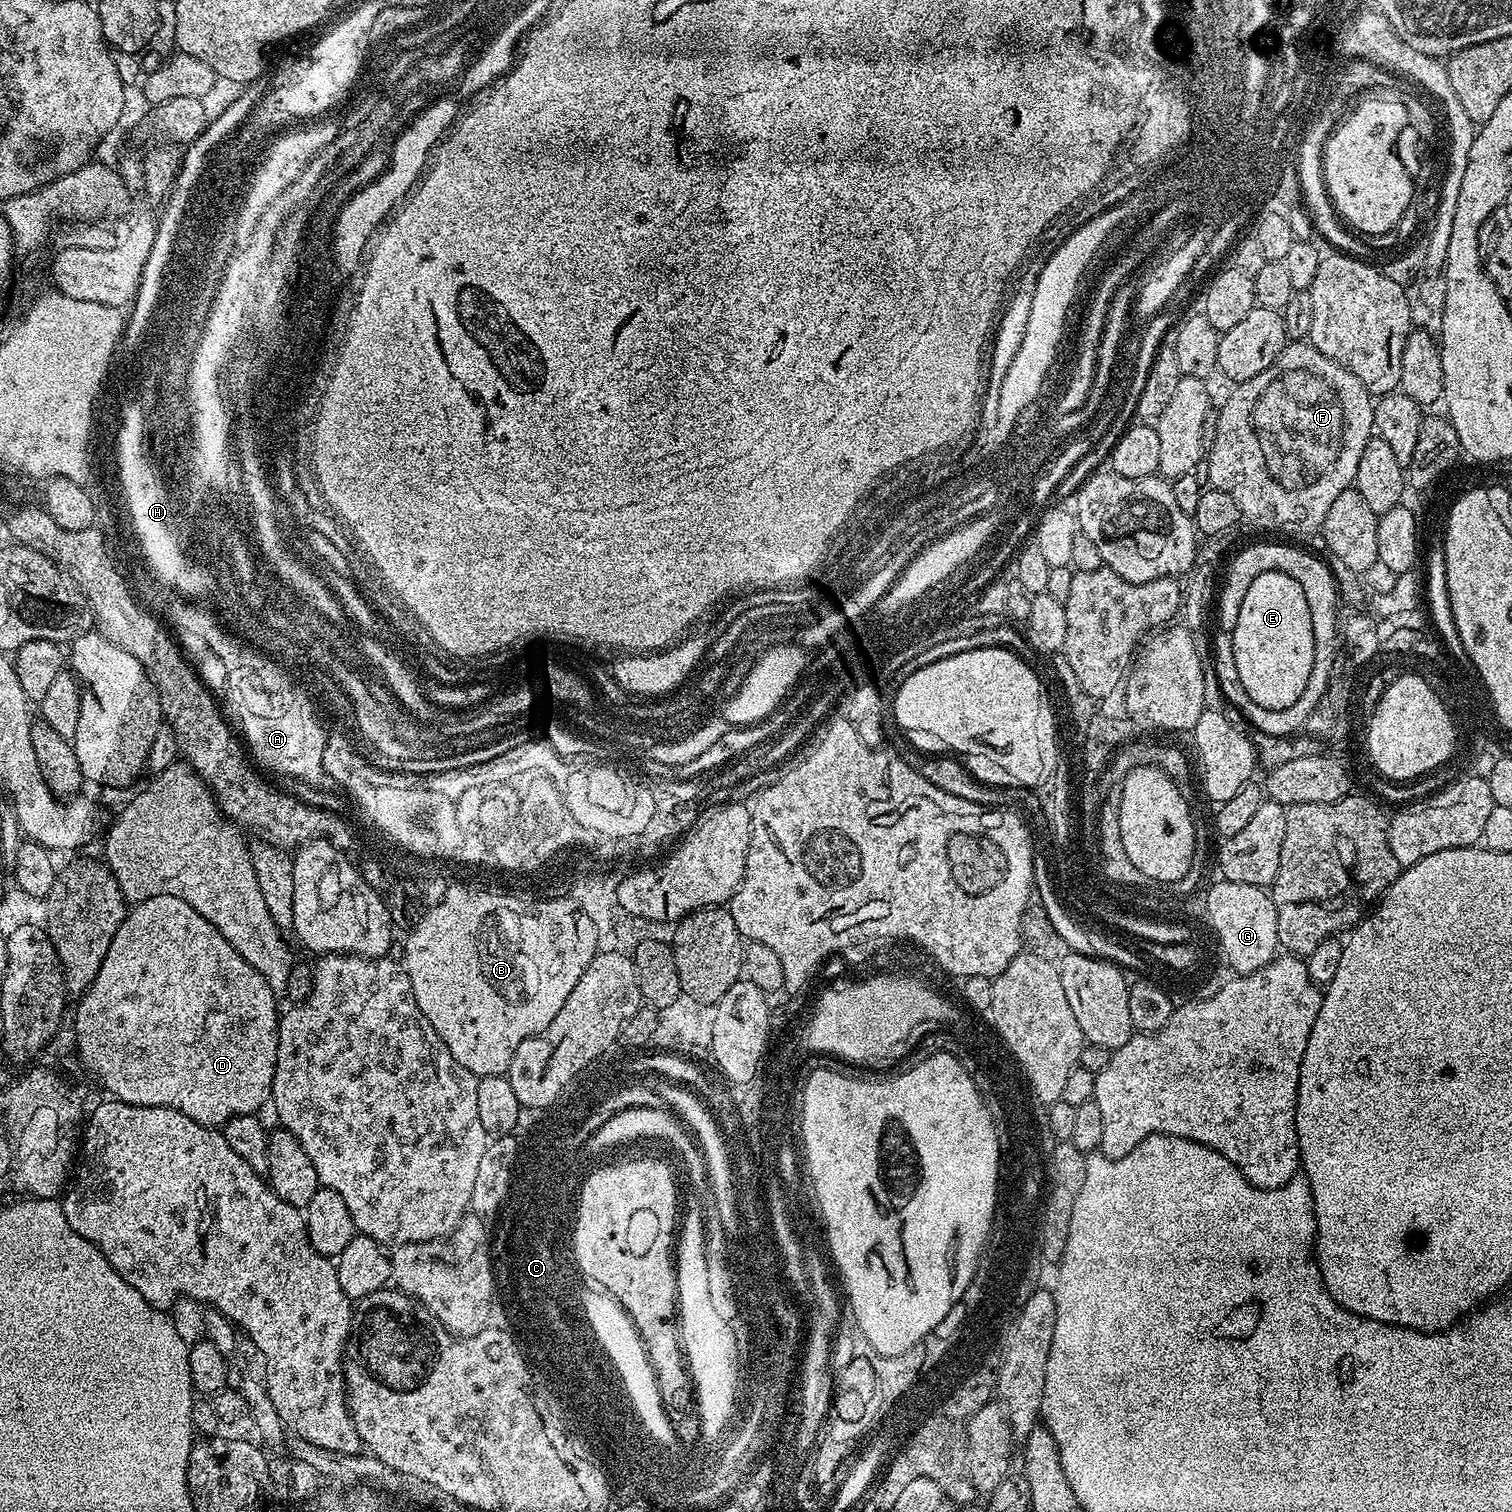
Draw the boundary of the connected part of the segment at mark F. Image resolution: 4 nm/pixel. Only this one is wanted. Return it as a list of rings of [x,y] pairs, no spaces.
[[[1292,342],[1280,352],[1276,363],[1262,370],[1262,374],[1254,374],[1254,378],[1241,380],[1235,385],[1236,388],[1224,400],[1224,405],[1220,408],[1220,417],[1215,417],[1214,431],[1212,434],[1212,446],[1206,452],[1206,466],[1208,464],[1207,483],[1213,488],[1222,490],[1238,502],[1238,510],[1245,521],[1257,524],[1260,528],[1273,528],[1276,532],[1285,532],[1285,537],[1308,536],[1311,532],[1319,533],[1324,527],[1324,519],[1330,511],[1330,506],[1334,506],[1334,498],[1342,494],[1342,490],[1353,487],[1358,474],[1358,461],[1362,459],[1362,450],[1366,450],[1366,442],[1374,435],[1372,426],[1372,406],[1373,397],[1364,389],[1364,384],[1350,374],[1338,362],[1326,358],[1322,350],[1318,350],[1311,342]]]

